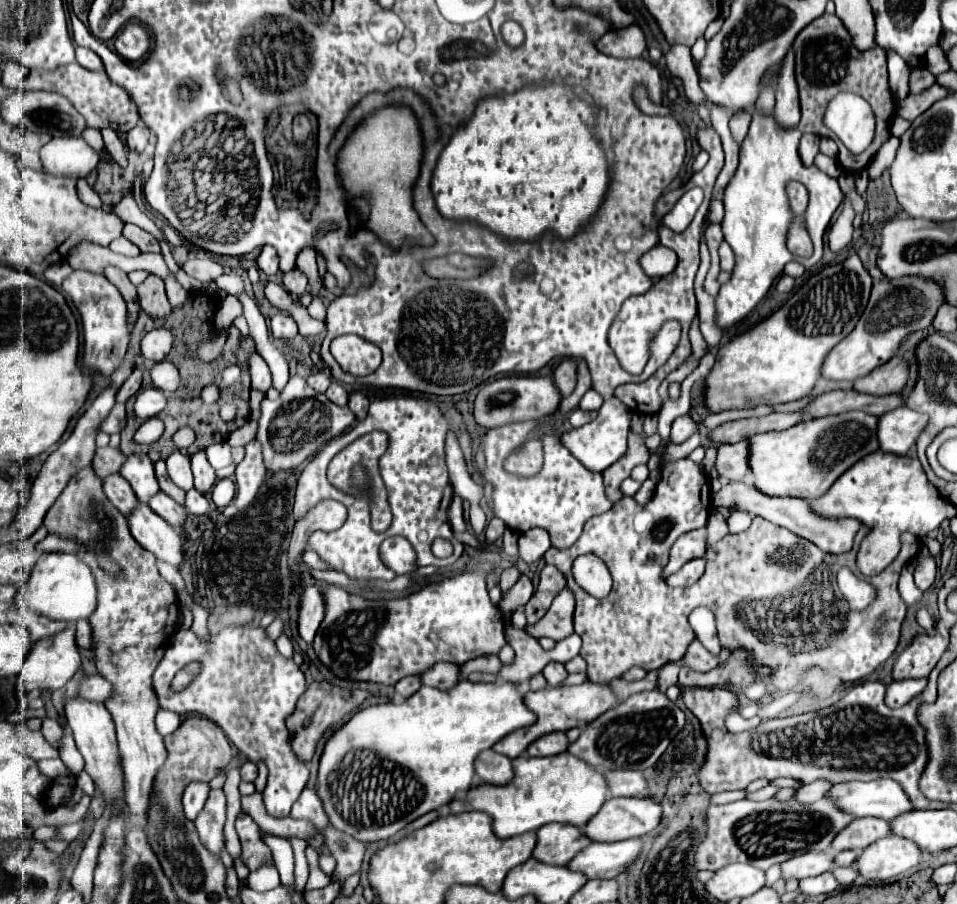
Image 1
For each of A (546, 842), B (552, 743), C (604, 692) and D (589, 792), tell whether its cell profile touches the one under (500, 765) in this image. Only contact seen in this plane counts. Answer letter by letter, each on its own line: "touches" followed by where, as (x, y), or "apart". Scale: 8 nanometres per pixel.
A: apart
B: apart
C: touches (501, 753)
D: touches (502, 784)

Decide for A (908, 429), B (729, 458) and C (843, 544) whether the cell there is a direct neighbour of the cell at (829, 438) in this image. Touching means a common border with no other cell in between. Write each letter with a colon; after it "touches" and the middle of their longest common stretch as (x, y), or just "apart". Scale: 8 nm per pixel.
A: touches (876, 434)
B: touches (748, 456)
C: touches (781, 496)

